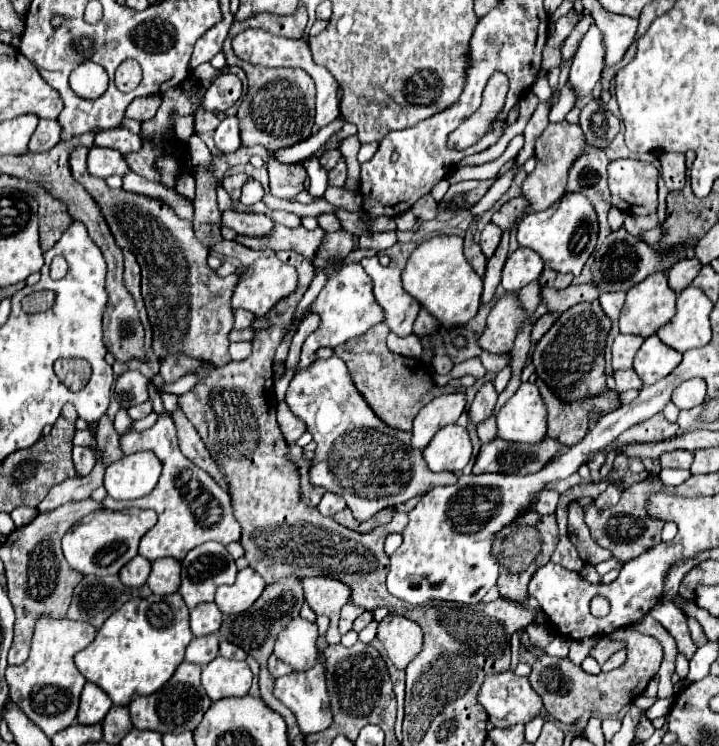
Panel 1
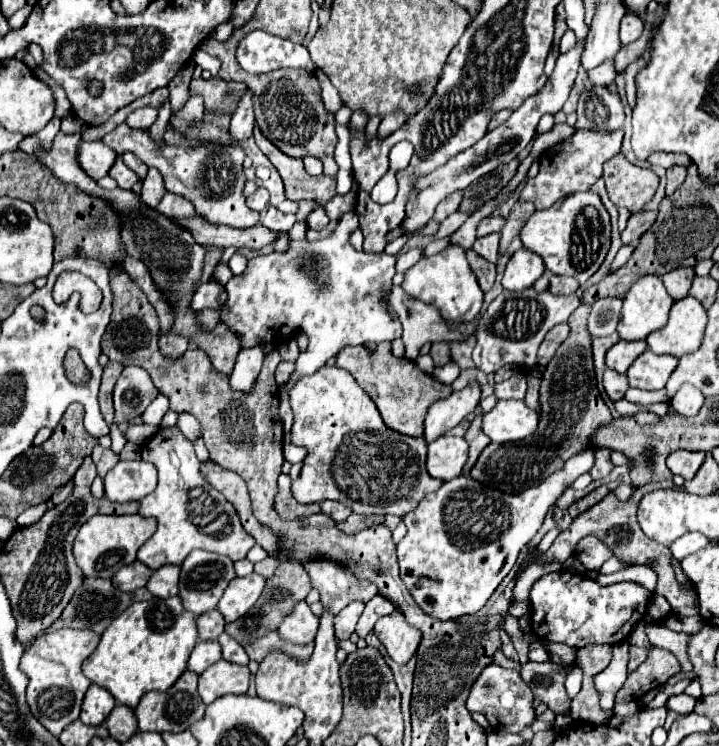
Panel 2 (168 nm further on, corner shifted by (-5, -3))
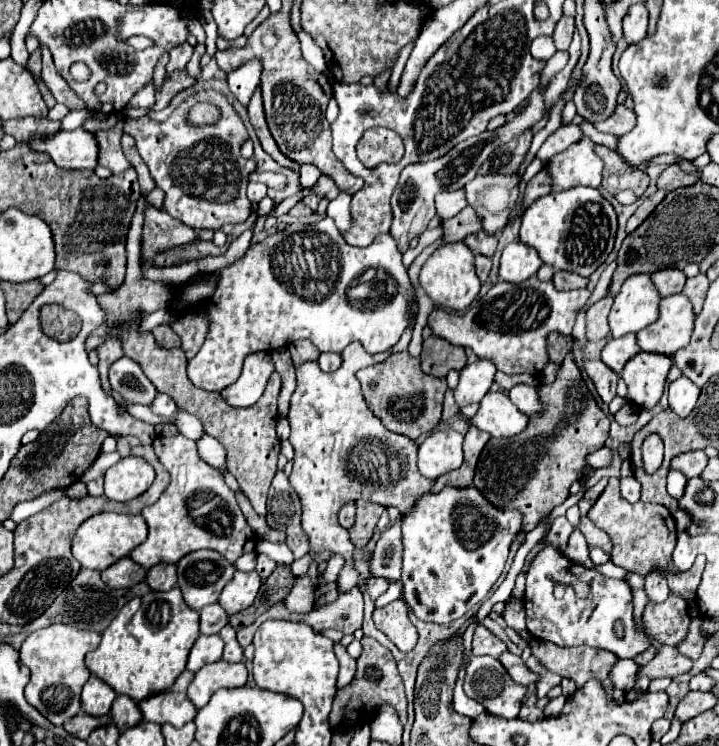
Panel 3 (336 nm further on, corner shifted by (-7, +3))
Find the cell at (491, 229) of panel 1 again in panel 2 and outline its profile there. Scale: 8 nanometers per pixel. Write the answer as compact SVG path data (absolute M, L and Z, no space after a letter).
M488 234L482 238L476 238L472 250L476 250L480 256L484 256L488 262L496 262L498 258L498 242L500 242L500 234Z

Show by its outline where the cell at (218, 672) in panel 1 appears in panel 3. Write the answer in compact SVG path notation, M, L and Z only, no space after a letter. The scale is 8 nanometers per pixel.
M218 660L214 664L206 664L196 672L192 684L188 686L188 698L200 710L216 690L244 686L246 678L248 678L248 672L244 662L230 664L230 662Z

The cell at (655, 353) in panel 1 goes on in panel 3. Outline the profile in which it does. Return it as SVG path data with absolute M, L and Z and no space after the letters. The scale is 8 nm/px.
M638 352L620 372L628 386L626 398L642 410L650 410L658 404L672 358Z

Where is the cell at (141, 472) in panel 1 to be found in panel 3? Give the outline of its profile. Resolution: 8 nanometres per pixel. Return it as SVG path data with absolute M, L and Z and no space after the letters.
M136 456L122 458L104 476L104 494L116 502L130 502L144 494L154 482L154 468Z

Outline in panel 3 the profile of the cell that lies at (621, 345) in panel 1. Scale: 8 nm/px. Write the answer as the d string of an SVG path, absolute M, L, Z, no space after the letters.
M626 334L622 338L616 338L616 340L610 340L604 350L602 350L602 362L612 368L616 374L622 372L624 364L636 356L640 352L638 344L636 344L636 336L634 334Z

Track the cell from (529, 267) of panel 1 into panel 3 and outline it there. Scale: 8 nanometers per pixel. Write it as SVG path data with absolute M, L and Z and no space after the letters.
M512 242L500 256L500 280L520 284L534 276L540 266L542 260L534 248L522 242Z

